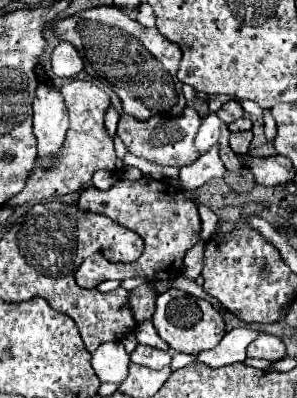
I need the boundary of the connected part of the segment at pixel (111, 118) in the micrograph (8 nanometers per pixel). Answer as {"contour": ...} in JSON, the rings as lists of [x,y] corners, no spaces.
{"contour":[[[110,107],[108,111],[106,111],[106,121],[104,121],[104,125],[106,125],[106,131],[108,131],[108,135],[114,139],[114,135],[116,135],[116,123],[118,123],[118,119],[120,119],[120,115],[118,115],[118,111],[114,109],[114,107]]]}

